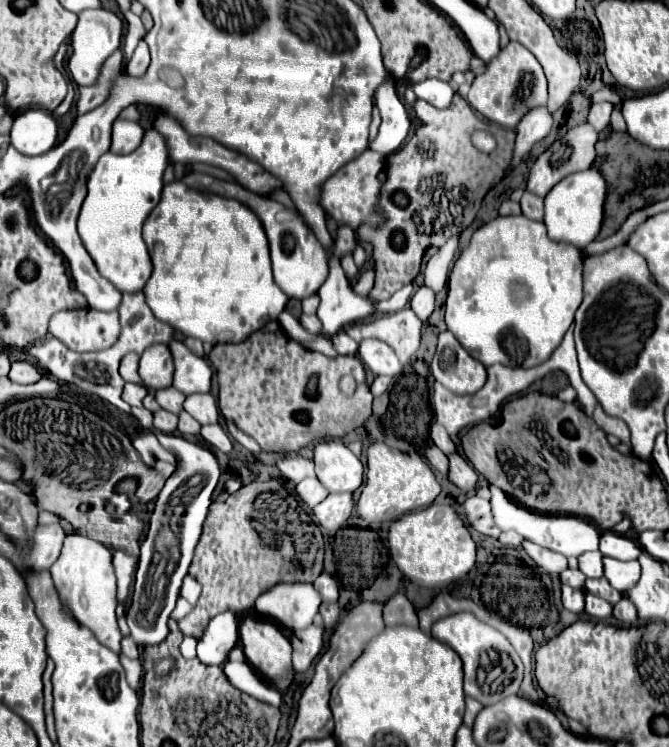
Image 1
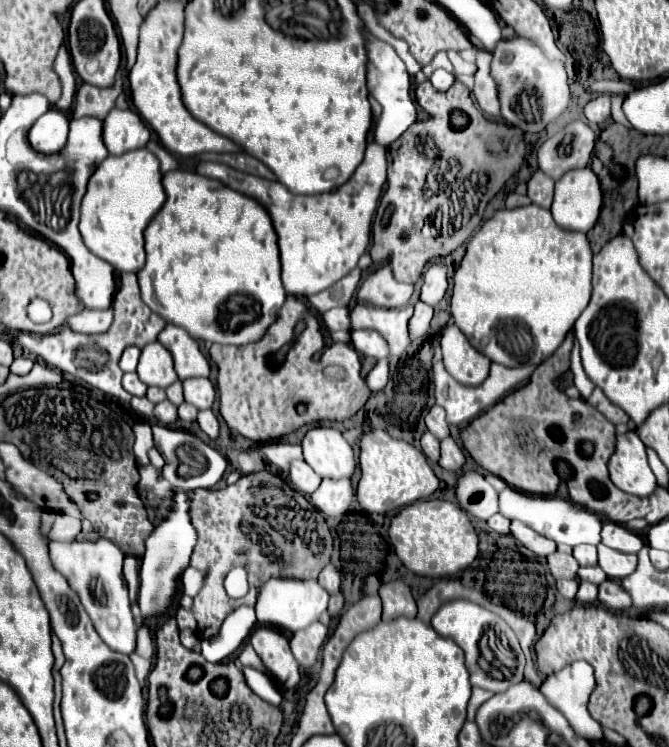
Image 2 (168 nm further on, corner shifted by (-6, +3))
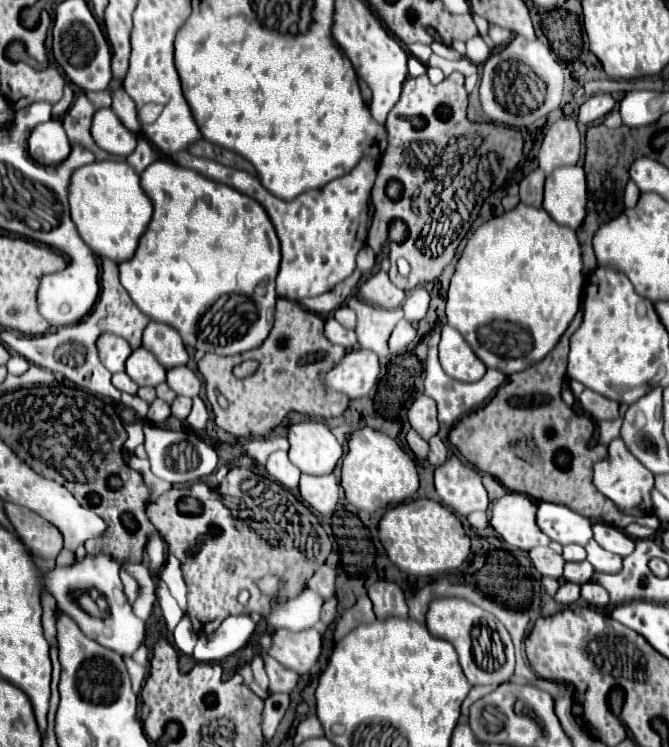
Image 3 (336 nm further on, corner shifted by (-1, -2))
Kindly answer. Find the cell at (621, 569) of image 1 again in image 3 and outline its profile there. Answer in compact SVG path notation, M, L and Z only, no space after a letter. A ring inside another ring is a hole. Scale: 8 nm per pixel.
M590 539L586 543L586 553L588 553L588 561L592 563L592 567L600 573L614 573L614 571L620 571L622 569L622 557L602 549L594 539Z

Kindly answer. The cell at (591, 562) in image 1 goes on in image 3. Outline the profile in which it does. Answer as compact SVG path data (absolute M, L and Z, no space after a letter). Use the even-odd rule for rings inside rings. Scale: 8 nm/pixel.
M566 545L562 557L566 561L584 561L586 559L586 551L584 551L582 545Z

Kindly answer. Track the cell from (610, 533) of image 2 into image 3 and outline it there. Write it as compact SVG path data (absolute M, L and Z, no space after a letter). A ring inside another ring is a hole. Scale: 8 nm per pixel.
M596 523L596 525L592 525L592 531L594 531L596 543L602 545L610 553L626 557L626 555L630 555L634 551L634 539L628 537L624 531L612 527L612 525Z

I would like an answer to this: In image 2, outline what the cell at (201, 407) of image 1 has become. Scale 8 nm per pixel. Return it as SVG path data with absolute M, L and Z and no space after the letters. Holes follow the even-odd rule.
M189 378L183 382L185 402L193 404L197 410L211 410L215 402L215 388L207 378Z

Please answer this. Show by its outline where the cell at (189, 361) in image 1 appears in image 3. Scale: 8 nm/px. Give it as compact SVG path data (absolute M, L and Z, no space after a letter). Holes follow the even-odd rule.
M150 321L142 335L142 347L156 355L156 359L162 363L162 367L178 367L188 363L188 353L184 349L184 343L174 327L158 321Z

